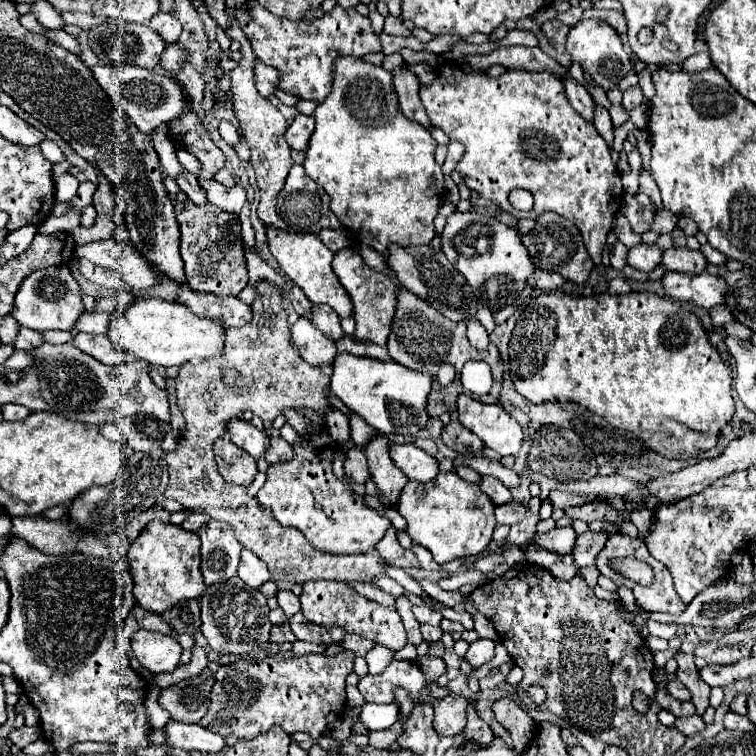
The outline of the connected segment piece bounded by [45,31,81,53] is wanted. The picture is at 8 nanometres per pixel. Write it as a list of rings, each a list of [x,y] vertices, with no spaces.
[[[49,31],[45,37],[49,41],[53,41],[53,43],[57,43],[57,45],[61,45],[61,47],[73,51],[73,53],[79,53],[81,51],[81,43],[73,35],[69,35],[65,31]]]

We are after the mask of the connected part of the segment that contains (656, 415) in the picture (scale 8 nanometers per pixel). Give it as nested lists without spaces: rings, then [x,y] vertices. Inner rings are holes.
[[[549,291],[549,293],[539,293],[535,299],[531,299],[527,303],[527,307],[523,309],[523,313],[519,315],[513,335],[511,335],[511,343],[509,343],[509,355],[511,355],[511,377],[513,377],[513,385],[515,389],[529,399],[535,405],[547,403],[547,401],[573,401],[579,403],[583,407],[587,407],[589,411],[605,417],[613,427],[631,431],[635,437],[643,439],[653,451],[669,457],[669,459],[689,459],[695,457],[703,451],[709,451],[715,447],[717,437],[719,437],[719,429],[723,425],[727,425],[735,413],[735,403],[731,397],[731,371],[729,367],[721,361],[719,353],[715,347],[709,345],[707,333],[701,327],[699,319],[683,309],[677,301],[669,299],[669,297],[661,297],[657,293],[649,293],[649,291],[639,291],[639,293],[627,293],[627,295],[611,295],[611,293],[599,293],[593,297],[573,297],[569,293],[563,291]]]

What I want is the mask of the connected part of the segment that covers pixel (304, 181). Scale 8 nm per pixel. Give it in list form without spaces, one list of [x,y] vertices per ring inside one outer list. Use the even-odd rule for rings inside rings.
[[[303,165],[291,167],[287,181],[277,199],[277,213],[285,221],[287,231],[293,231],[293,233],[315,233],[317,235],[325,227],[329,227],[329,229],[341,227],[339,219],[333,215],[333,211],[329,207],[329,195],[305,173]]]

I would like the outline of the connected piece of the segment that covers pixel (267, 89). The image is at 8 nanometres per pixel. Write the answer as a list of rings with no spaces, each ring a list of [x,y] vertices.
[[[257,61],[255,65],[255,81],[257,81],[257,89],[263,97],[273,97],[275,91],[279,89],[279,73],[277,69],[263,65]]]

